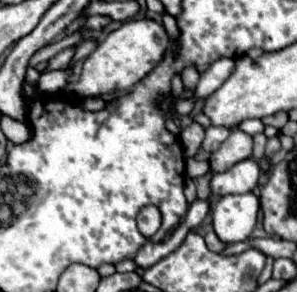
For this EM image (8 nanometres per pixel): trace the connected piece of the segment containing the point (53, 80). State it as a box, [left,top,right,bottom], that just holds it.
[38,71,72,97]

